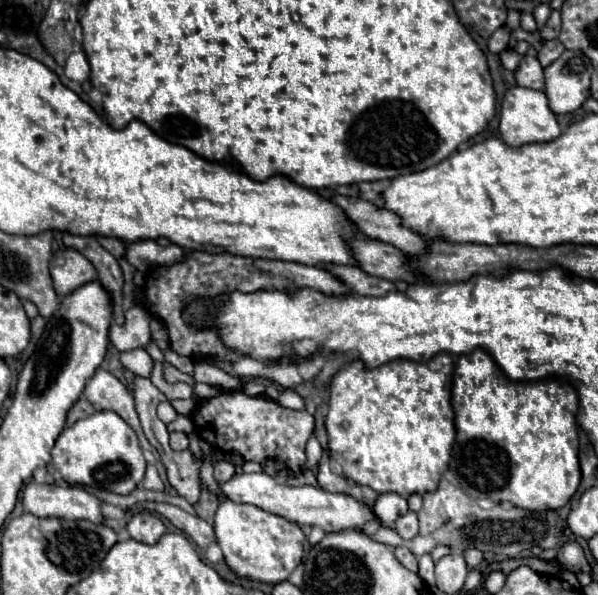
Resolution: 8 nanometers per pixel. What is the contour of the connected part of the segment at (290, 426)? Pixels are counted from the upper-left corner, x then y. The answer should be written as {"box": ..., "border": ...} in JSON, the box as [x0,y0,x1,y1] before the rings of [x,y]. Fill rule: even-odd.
{"box":[193,391,315,475],"border":[[[243,391],[221,393],[219,397],[201,401],[193,415],[197,433],[201,439],[209,441],[215,449],[223,453],[239,453],[245,461],[265,463],[267,459],[277,459],[287,463],[287,473],[281,475],[301,475],[305,463],[305,443],[313,435],[315,421],[307,411],[285,409],[265,397],[249,397]]]}

